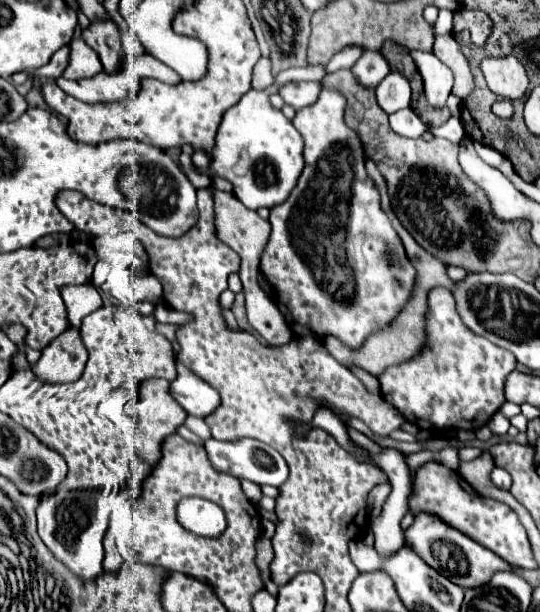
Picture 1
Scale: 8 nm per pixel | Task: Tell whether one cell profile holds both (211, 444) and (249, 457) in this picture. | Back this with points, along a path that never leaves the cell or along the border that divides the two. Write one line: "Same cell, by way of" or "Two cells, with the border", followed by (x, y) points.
Same cell, by way of (230, 448)

